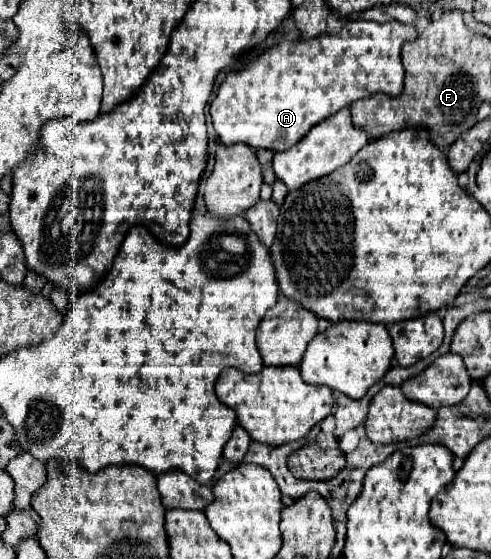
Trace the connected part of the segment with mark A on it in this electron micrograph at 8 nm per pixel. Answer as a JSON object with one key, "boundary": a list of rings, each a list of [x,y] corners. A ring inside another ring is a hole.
{"boundary":[[[350,19],[344,23],[340,33],[324,33],[322,37],[312,37],[306,41],[282,41],[262,51],[246,67],[230,71],[226,75],[216,99],[210,105],[212,123],[220,141],[224,145],[246,143],[250,147],[264,147],[272,151],[290,149],[310,131],[312,125],[324,121],[352,101],[358,101],[378,91],[398,95],[404,87],[404,65],[400,49],[404,41],[414,39],[416,35],[416,27],[400,21],[374,23],[364,19]]]}

